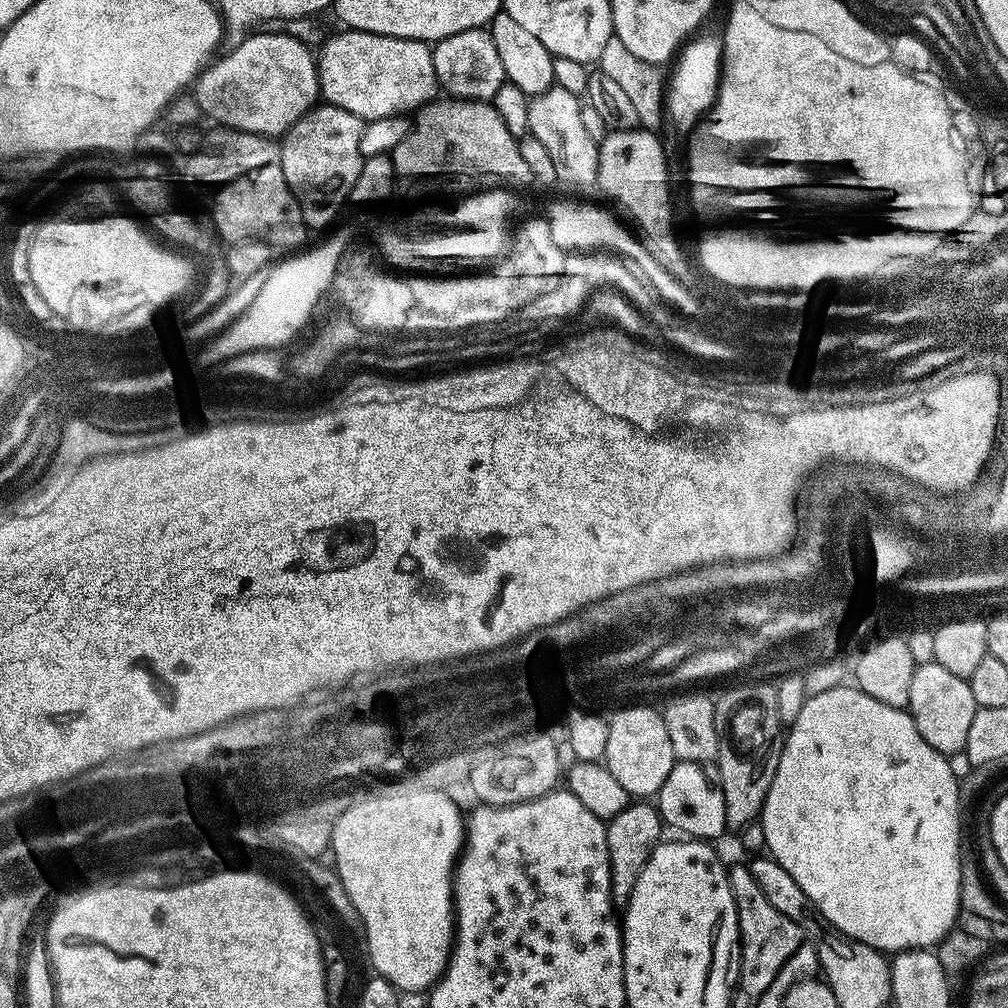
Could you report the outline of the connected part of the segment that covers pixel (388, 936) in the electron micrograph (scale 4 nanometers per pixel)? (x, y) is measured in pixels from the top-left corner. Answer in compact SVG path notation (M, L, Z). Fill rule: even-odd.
M419 789L414 792L389 791L384 798L358 802L337 818L332 830L330 856L336 859L334 871L354 902L364 923L363 939L368 940L371 971L386 978L401 993L431 989L440 979L454 943L454 901L452 873L464 846L466 820L447 791Z

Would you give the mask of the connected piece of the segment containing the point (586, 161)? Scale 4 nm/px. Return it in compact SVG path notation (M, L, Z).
M552 87L542 94L531 97L529 133L546 146L550 159L554 162L554 174L557 181L576 192L588 192L597 187L598 154L600 146L597 140L586 134L582 122L581 97L570 94L570 90Z

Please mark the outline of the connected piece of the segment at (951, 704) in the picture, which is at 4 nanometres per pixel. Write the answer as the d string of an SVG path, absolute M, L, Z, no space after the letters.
M935 662L917 667L910 682L907 711L918 726L922 738L926 738L934 750L943 752L947 757L964 751L966 734L970 734L970 722L974 722L976 710L974 694L970 694L967 680L958 678L958 674L950 674L950 670Z

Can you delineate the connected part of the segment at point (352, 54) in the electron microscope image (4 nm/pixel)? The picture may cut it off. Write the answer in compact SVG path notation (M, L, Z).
M340 30L340 33L329 35L328 39L318 48L318 59L316 69L320 75L320 95L327 103L332 104L336 108L346 110L350 114L354 114L359 120L365 122L374 118L390 118L390 114L412 114L424 107L437 95L438 85L436 83L436 75L434 74L434 58L432 57L432 49L423 40L407 40L406 38L394 38L393 36L383 36L382 34L370 34L369 32L357 32L355 30Z

